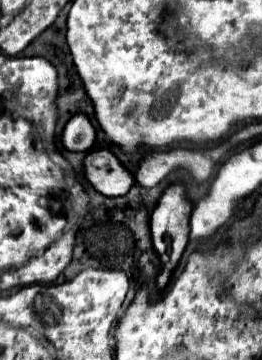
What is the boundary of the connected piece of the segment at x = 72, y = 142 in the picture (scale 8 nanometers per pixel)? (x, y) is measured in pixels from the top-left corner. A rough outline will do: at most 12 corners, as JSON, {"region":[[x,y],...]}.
{"region":[[73,115],[63,129],[67,151],[85,153],[95,141],[95,129],[85,115]]}

